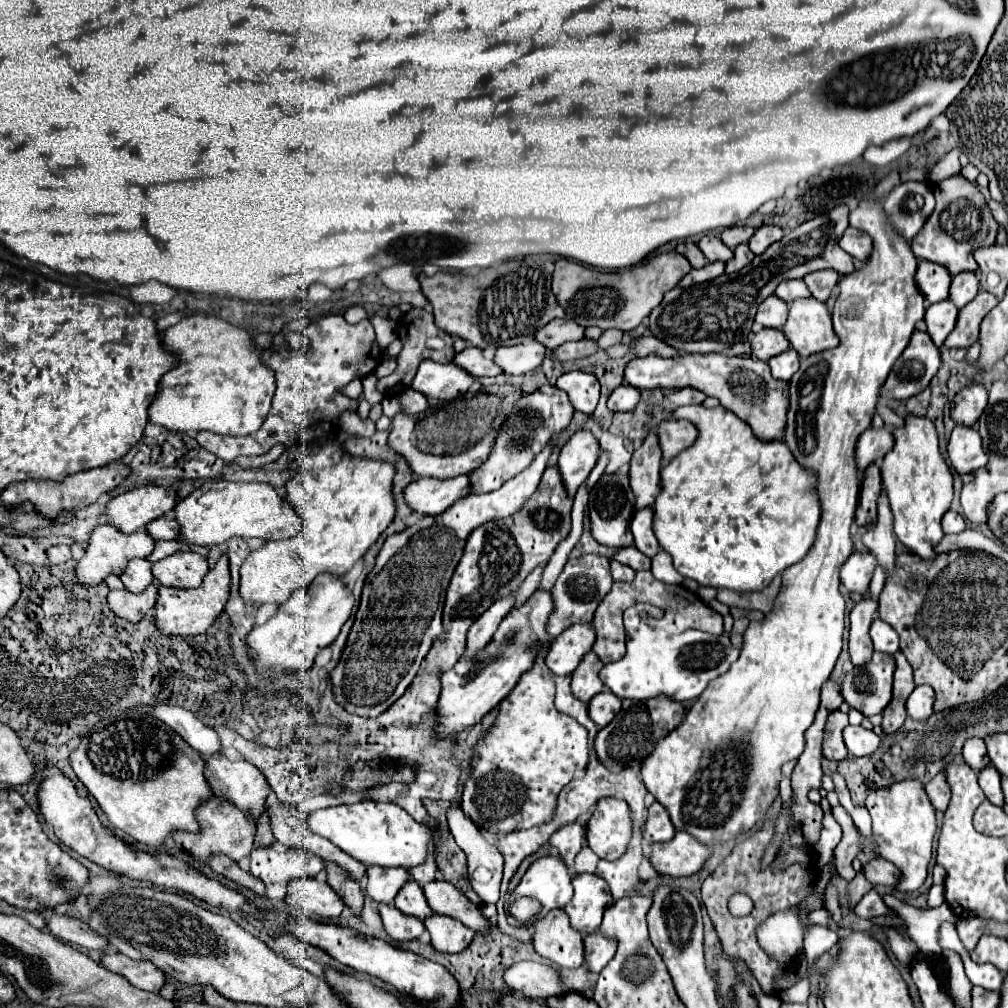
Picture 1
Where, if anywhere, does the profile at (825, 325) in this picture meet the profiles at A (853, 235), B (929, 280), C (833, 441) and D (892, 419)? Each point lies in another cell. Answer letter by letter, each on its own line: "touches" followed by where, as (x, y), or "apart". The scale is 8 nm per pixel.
A: apart
B: apart
C: touches (828, 348)
D: apart

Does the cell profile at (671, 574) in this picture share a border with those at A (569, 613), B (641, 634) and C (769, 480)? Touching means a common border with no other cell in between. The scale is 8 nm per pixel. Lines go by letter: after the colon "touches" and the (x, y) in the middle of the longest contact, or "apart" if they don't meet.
A: apart
B: apart
C: touches (672, 562)

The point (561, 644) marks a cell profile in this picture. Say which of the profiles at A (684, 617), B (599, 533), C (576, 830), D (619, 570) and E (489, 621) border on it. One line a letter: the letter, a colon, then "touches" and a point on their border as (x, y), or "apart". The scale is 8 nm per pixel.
A: touches (595, 635)
B: apart
C: apart
D: apart
E: apart

